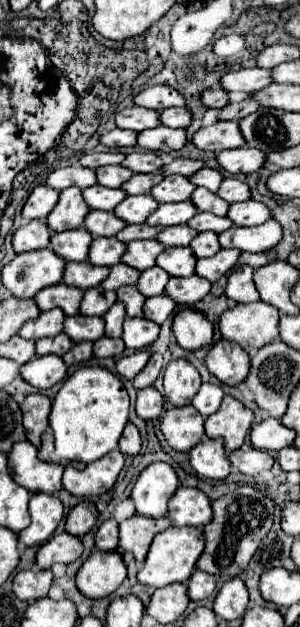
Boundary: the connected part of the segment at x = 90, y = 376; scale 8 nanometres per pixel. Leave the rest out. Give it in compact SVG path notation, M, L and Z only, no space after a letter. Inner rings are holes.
M83 366L69 376L53 400L49 426L55 436L55 452L65 460L95 462L117 448L119 436L129 422L129 396L113 372L99 366Z

